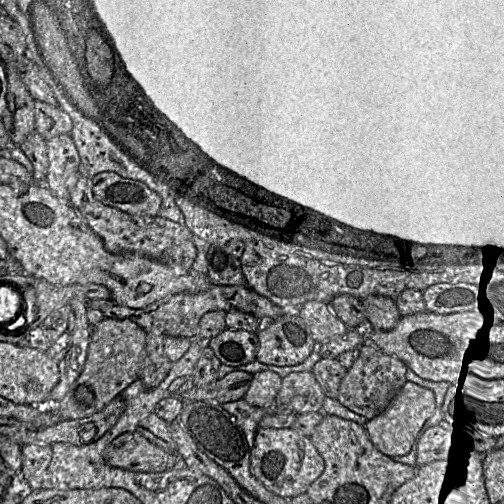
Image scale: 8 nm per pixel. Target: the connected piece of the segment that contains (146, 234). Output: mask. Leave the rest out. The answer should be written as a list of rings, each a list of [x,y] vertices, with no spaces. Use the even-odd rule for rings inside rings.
[[[80,176],[70,192],[70,205],[79,213],[87,226],[100,237],[104,248],[111,254],[134,254],[165,264],[178,272],[189,272],[197,250],[193,234],[186,227],[160,216],[135,216],[107,206],[97,200],[90,180]]]

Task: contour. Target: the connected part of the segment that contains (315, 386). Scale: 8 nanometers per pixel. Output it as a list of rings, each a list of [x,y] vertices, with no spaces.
[[[292,372],[282,378],[281,388],[277,394],[278,404],[289,406],[298,415],[309,412],[323,412],[326,398],[321,386],[312,372]]]

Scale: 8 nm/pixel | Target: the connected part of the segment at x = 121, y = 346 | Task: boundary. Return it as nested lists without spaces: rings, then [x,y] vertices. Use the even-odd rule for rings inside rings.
[[[105,318],[93,327],[84,368],[57,405],[60,418],[73,420],[95,414],[138,379],[145,358],[146,334],[140,326],[130,320]]]

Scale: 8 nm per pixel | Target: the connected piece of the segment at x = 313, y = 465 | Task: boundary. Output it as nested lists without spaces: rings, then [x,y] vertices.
[[[258,428],[250,454],[250,469],[268,490],[290,500],[304,494],[323,473],[324,460],[311,440],[294,428]]]

